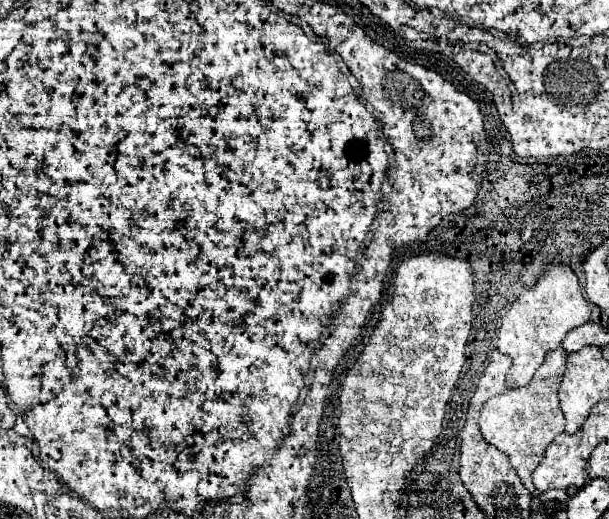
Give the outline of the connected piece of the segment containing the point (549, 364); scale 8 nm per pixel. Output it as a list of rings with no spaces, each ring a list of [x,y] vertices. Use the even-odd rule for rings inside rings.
[[[562,348],[548,352],[544,364],[536,370],[536,376],[530,380],[528,386],[498,394],[490,398],[480,410],[478,426],[482,436],[486,438],[486,442],[496,446],[510,458],[518,476],[522,478],[522,484],[530,492],[536,490],[532,484],[534,468],[542,462],[548,444],[560,432],[564,432],[564,414],[560,412],[558,406],[558,386],[560,386],[560,376],[564,374],[566,356],[568,354]]]

